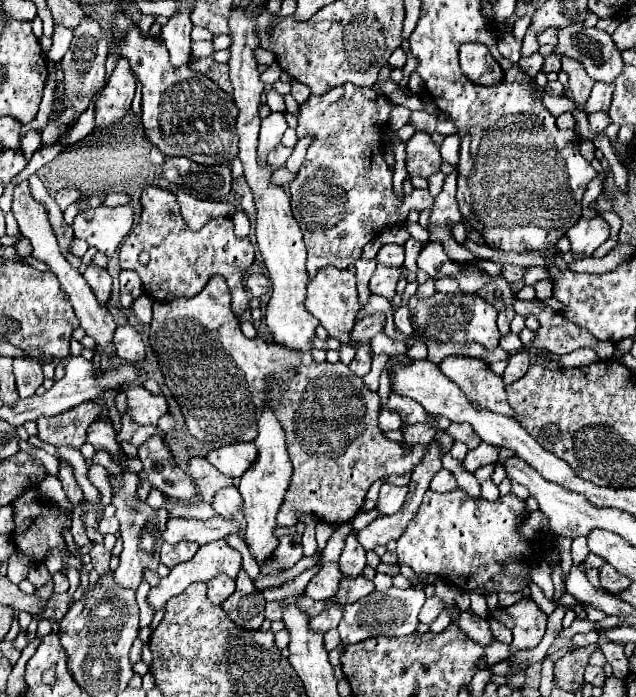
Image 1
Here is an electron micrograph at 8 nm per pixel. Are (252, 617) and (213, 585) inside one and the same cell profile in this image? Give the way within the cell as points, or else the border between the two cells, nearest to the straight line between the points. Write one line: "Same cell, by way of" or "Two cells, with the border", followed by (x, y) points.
Two cells, with the border (222, 605), (234, 593), (235, 579)

